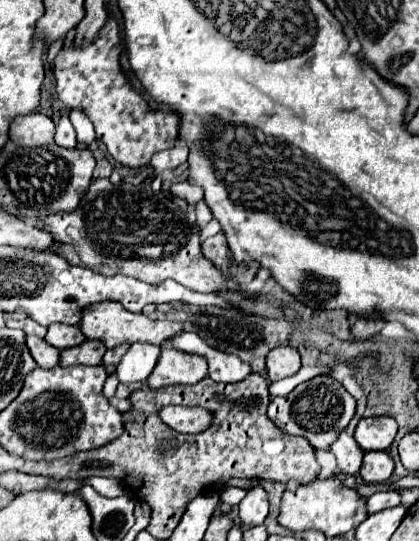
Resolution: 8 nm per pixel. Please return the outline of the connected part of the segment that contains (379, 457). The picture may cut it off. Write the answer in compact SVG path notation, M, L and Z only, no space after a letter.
M369 451L363 457L359 471L365 483L383 483L393 475L393 459L387 451Z

